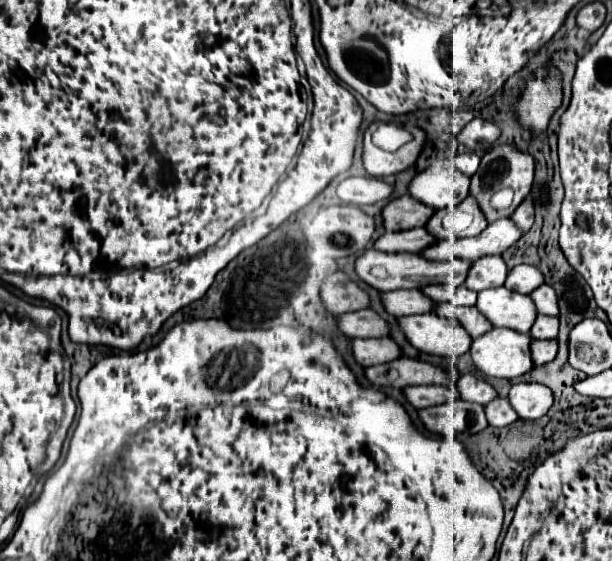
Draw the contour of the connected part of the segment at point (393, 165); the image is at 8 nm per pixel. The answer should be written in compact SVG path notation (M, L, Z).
M371 125L365 131L365 149L363 149L363 165L365 165L369 175L373 175L373 177L395 175L395 173L401 173L401 171L409 169L417 161L421 149L425 145L425 131L423 129L417 127L415 129L415 139L411 143L403 145L395 153L387 153L387 151L383 151L383 149L379 149L371 143L373 129L375 127Z

